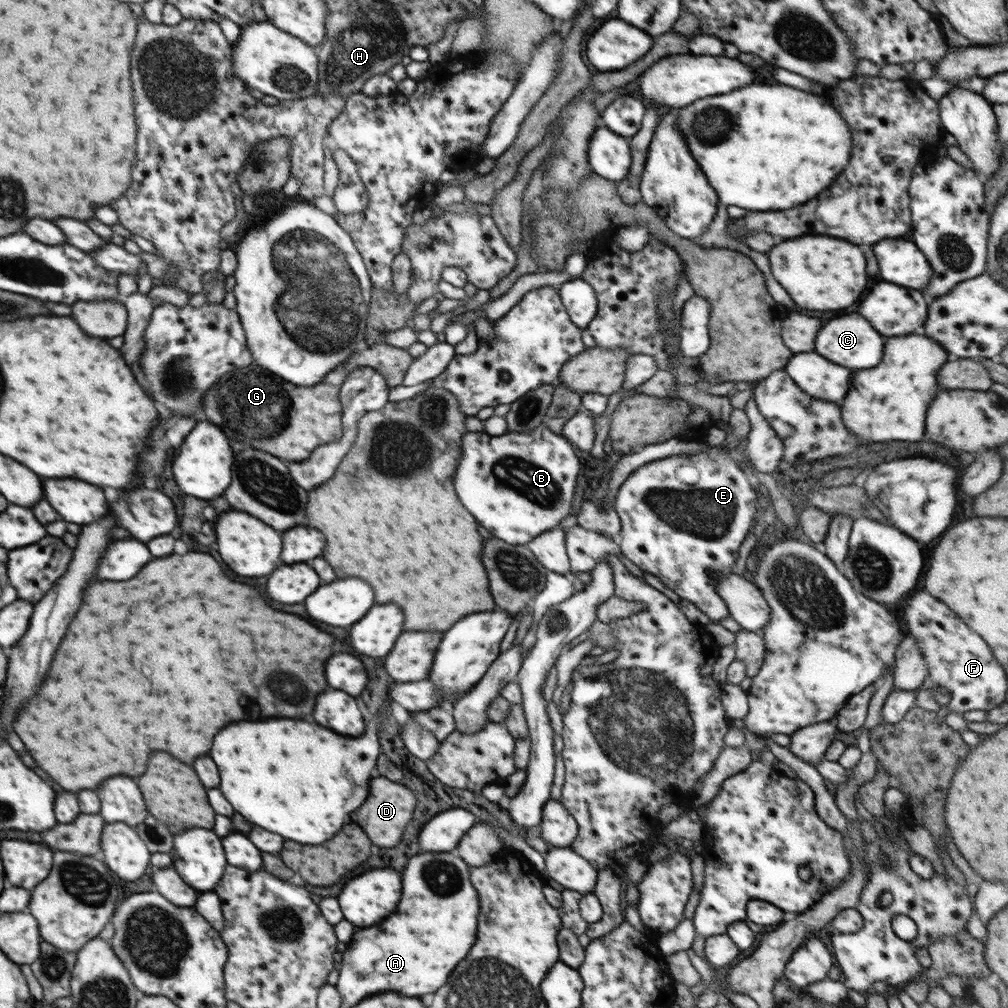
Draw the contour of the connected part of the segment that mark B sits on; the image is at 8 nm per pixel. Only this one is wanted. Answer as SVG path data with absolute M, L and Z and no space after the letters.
M544 424L538 425L534 432L530 434L522 434L522 432L507 432L502 436L490 436L486 432L467 432L463 438L462 460L458 462L458 470L454 474L454 488L458 492L458 498L462 500L464 508L470 510L470 514L492 532L492 536L508 542L508 544L528 544L534 540L538 534L542 534L547 530L552 530L559 526L559 522L564 520L569 514L572 514L572 498L574 498L574 490L576 490L576 480L580 474L582 463L574 452L573 444L561 434L554 434Z

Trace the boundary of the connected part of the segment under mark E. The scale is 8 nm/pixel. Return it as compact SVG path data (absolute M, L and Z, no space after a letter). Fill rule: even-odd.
M705 442L705 447L702 450L699 450L699 452L695 452L694 454L685 454L684 456L669 456L668 458L660 458L656 459L655 461L649 462L648 464L642 465L641 468L637 468L628 478L622 483L622 486L618 489L617 495L615 496L615 502L614 502L614 507L615 511L618 513L618 516L620 517L621 520L621 532L620 532L620 546L621 546L621 552L626 556L626 558L629 558L632 560L636 566L639 566L644 572L654 574L660 578L663 583L674 590L680 598L684 600L688 600L692 602L692 604L695 604L702 610L704 614L708 615L708 618L711 622L718 622L719 620L722 620L723 618L726 618L729 616L728 612L728 607L726 606L726 603L722 600L722 597L717 593L717 588L715 588L715 582L723 576L727 576L727 574L730 574L734 570L734 564L736 562L736 558L738 558L738 548L740 548L740 544L744 542L744 538L746 538L746 535L748 534L748 530L750 530L750 527L753 526L754 522L754 515L756 514L756 507L757 507L757 500L756 500L756 491L754 491L753 486L750 485L749 481L749 475L746 474L744 469L742 469L740 463L737 461L737 458L735 456L735 452L728 452L728 451L723 451L722 446L724 443L720 445L710 445Z

